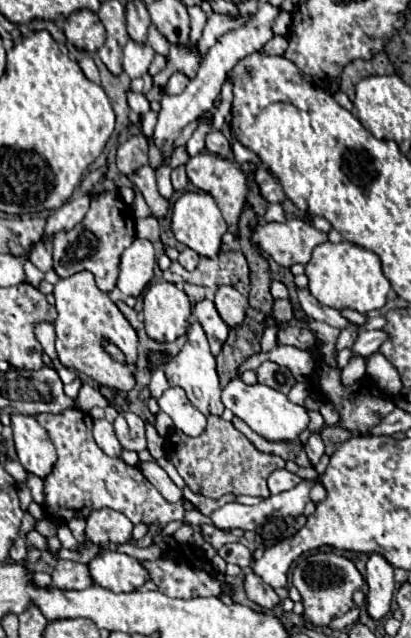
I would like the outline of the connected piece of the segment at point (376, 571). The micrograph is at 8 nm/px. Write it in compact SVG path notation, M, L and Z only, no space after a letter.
M377 553L369 555L367 561L367 613L371 619L379 621L383 619L391 609L391 599L395 591L395 579L393 579L393 567Z

